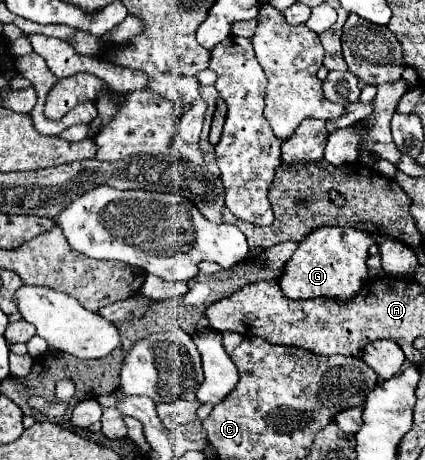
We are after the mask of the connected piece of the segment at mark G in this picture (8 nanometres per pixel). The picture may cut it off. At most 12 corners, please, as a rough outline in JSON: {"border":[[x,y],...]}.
{"border":[[317,228],[277,280],[289,300],[355,300],[375,238]]}

